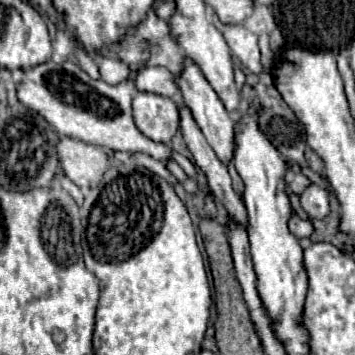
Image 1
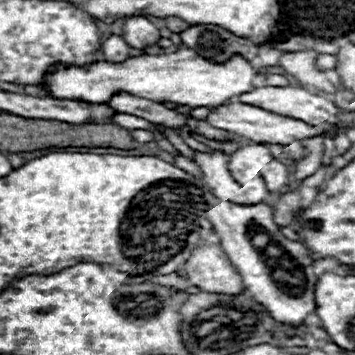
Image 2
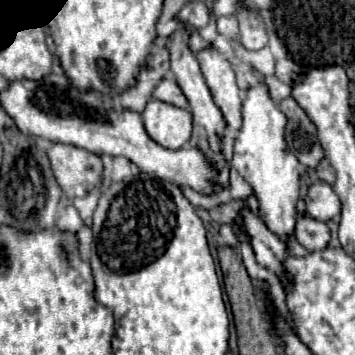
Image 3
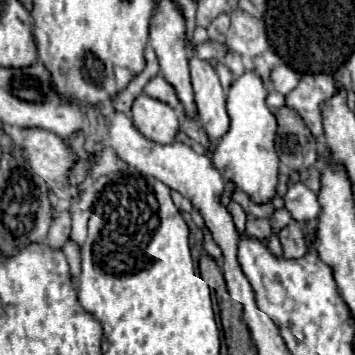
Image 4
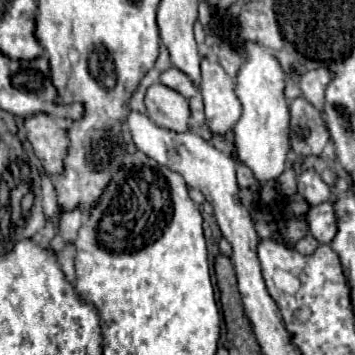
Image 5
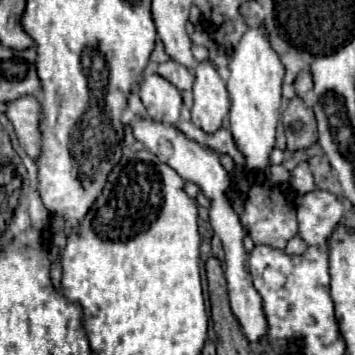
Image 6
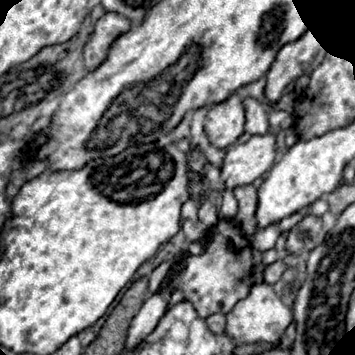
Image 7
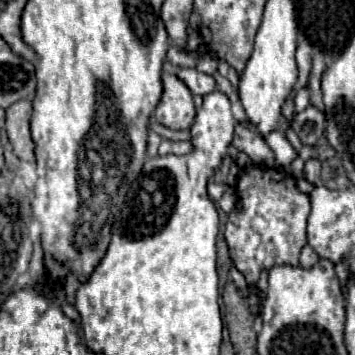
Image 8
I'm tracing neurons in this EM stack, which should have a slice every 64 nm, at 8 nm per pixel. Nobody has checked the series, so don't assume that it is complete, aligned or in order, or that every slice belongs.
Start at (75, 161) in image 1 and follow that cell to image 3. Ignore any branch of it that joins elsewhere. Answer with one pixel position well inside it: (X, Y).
(76, 171)

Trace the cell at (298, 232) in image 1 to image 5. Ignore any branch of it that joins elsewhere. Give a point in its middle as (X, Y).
(308, 245)

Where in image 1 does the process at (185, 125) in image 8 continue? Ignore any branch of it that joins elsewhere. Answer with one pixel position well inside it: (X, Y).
(157, 117)

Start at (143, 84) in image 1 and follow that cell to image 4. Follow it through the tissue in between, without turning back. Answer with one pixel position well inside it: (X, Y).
(159, 88)

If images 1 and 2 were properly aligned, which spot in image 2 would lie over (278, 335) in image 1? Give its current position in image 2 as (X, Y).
(15, 94)

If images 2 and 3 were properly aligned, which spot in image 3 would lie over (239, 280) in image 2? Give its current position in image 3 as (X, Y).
(69, 149)

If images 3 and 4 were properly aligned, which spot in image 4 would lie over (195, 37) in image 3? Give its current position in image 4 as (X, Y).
(185, 35)

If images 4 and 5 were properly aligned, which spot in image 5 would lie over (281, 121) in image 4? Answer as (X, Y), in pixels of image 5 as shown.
(291, 110)

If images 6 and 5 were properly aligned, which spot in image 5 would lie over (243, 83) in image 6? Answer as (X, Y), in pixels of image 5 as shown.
(251, 88)

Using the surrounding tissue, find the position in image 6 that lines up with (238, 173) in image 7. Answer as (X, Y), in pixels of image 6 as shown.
(208, 126)

